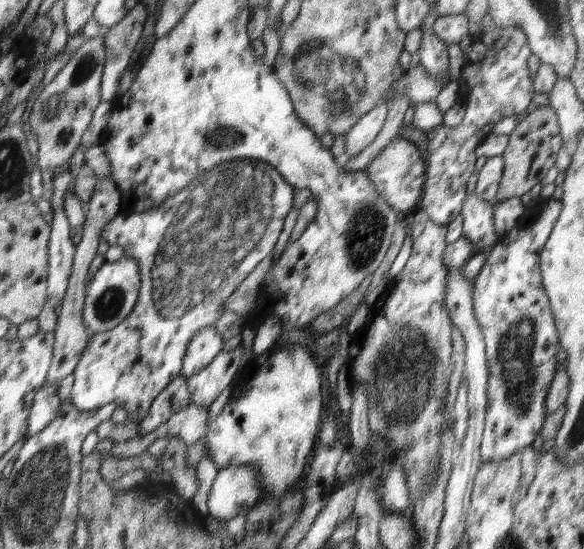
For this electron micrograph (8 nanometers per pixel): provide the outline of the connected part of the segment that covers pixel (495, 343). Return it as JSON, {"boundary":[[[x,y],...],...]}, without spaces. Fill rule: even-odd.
{"boundary":[[[546,198],[536,204],[532,222],[526,230],[518,232],[514,240],[514,229],[507,231],[487,253],[486,262],[474,282],[474,319],[484,335],[484,348],[488,359],[488,397],[485,427],[481,438],[481,463],[495,460],[500,462],[510,458],[512,453],[532,445],[541,434],[545,418],[545,400],[556,376],[556,354],[560,350],[556,322],[552,315],[549,298],[542,285],[540,254],[554,228],[563,207],[561,199]]]}

